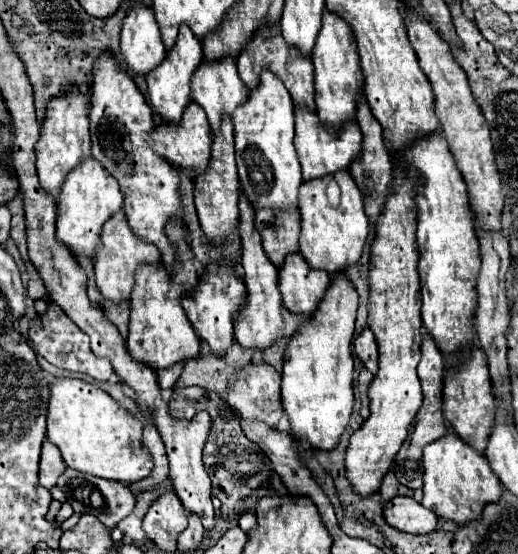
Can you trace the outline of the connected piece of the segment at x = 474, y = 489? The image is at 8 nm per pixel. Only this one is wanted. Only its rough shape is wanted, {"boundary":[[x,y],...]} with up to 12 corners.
{"boundary":[[454,430],[424,448],[422,506],[466,524],[502,484]]}

